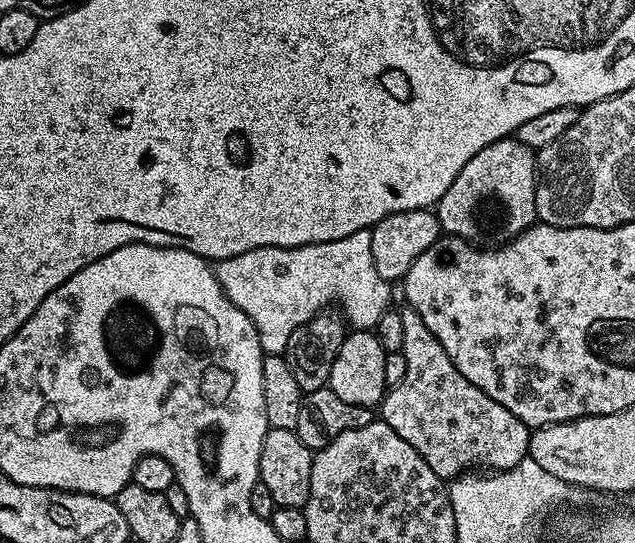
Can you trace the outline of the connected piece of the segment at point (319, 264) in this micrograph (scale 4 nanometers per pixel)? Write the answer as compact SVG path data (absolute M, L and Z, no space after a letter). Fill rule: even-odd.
M357 231L348 233L348 237L340 237L340 241L324 241L316 245L303 247L265 247L252 249L248 253L240 253L240 257L228 257L217 260L213 264L214 276L222 286L222 292L256 325L260 345L266 355L282 355L288 345L288 337L300 325L304 325L319 314L329 303L338 302L345 322L354 329L377 328L380 317L391 310L391 284L380 277L376 264L372 262L372 233Z

